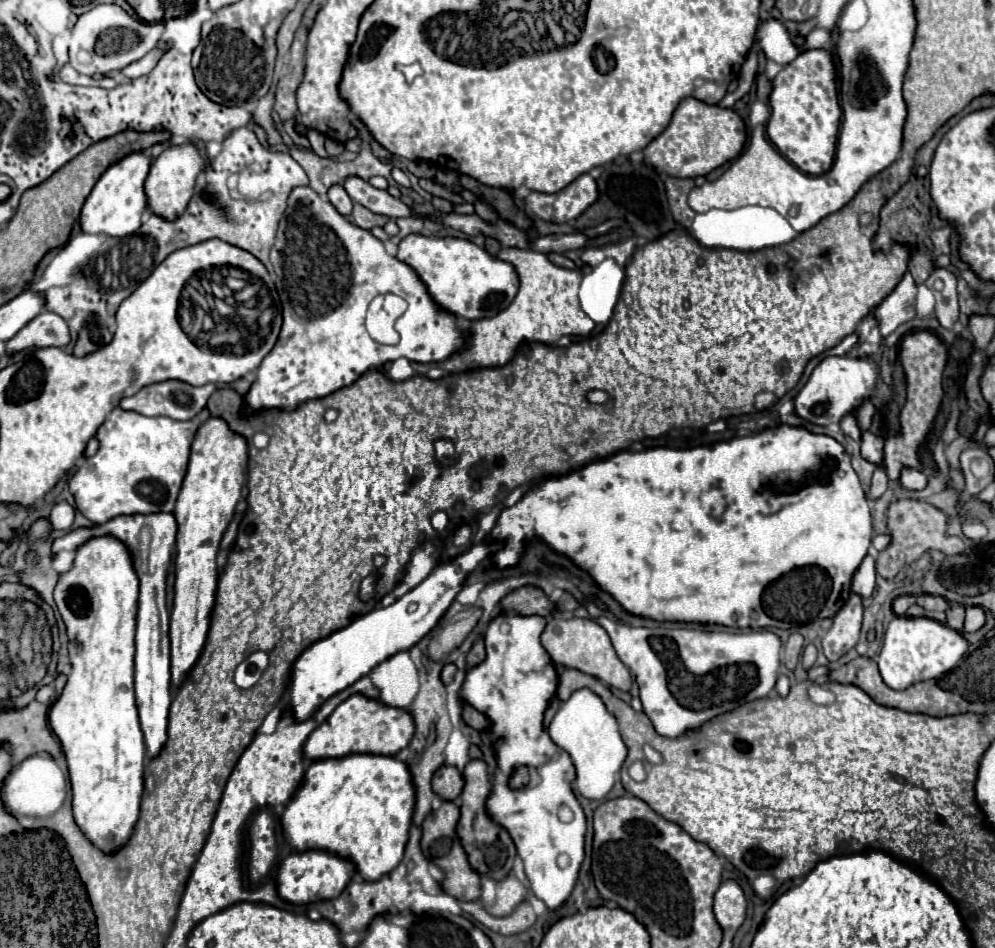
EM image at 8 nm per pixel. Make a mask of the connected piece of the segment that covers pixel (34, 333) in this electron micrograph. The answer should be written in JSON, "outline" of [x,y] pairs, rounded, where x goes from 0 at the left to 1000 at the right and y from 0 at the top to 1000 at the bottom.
{"outline":[[[42,328],[6,362],[6,372],[16,372],[26,366],[64,366],[68,362],[70,349],[66,339],[52,328]]]}

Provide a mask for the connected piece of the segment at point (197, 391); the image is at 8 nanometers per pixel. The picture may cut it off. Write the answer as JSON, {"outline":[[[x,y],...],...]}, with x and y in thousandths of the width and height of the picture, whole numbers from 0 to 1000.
{"outline":[[[169,400],[143,408],[137,417],[123,421],[121,429],[143,438],[167,438],[177,444],[189,444],[207,429],[215,410],[215,404],[193,408],[185,402]]]}

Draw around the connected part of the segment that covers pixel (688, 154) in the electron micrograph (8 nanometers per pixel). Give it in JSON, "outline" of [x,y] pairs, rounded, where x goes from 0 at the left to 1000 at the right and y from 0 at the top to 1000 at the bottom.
{"outline":[[[691,102],[677,117],[673,132],[647,157],[647,170],[659,180],[669,180],[677,187],[712,185],[716,178],[740,168],[750,153],[750,145],[748,126],[738,115],[712,111],[704,104]]]}

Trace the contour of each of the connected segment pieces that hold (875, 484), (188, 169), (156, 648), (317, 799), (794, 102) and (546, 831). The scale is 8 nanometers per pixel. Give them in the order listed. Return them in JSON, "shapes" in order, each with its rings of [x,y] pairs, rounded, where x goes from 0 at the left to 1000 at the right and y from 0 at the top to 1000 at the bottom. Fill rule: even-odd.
{"shapes":[[[[886,486],[886,488],[880,491],[880,497],[876,501],[876,514],[872,518],[872,526],[874,528],[882,526],[890,518],[890,514],[892,514],[892,501],[890,501],[890,493],[888,493],[888,486]]],[[[183,151],[183,153],[169,153],[159,168],[155,168],[149,189],[147,189],[147,206],[149,206],[149,218],[167,229],[167,231],[177,231],[181,229],[197,199],[197,189],[205,180],[207,168],[203,166],[201,157],[197,151]]],[[[151,541],[151,543],[123,543],[115,545],[113,550],[94,556],[94,558],[74,558],[64,566],[54,569],[52,573],[53,600],[62,605],[69,600],[69,590],[72,595],[75,581],[82,571],[88,571],[96,564],[115,564],[125,571],[133,585],[135,585],[135,600],[141,609],[141,632],[139,632],[139,659],[137,659],[137,744],[141,752],[141,765],[147,782],[147,796],[149,801],[157,799],[167,784],[167,767],[169,767],[169,748],[173,739],[173,716],[171,716],[171,676],[169,676],[169,640],[167,640],[167,604],[173,592],[173,577],[177,573],[179,552],[175,541]],[[151,562],[151,571],[147,575],[147,585],[143,577],[143,566]]],[[[354,794],[346,799],[320,801],[310,807],[302,832],[287,849],[283,860],[283,874],[287,887],[295,898],[328,896],[332,900],[356,908],[358,919],[368,929],[378,929],[380,925],[392,921],[406,902],[406,893],[410,889],[410,877],[414,870],[416,845],[418,845],[418,832],[414,826],[414,815],[408,803],[396,796]]],[[[816,52],[806,56],[806,60],[790,69],[790,73],[784,75],[776,88],[776,121],[770,134],[774,149],[804,180],[814,185],[830,182],[838,170],[840,147],[846,126],[846,117],[840,104],[840,81],[834,54]]],[[[501,647],[488,664],[488,695],[468,706],[460,737],[494,758],[494,775],[498,780],[509,777],[503,786],[503,813],[496,818],[496,832],[488,845],[488,853],[517,885],[537,944],[553,959],[559,959],[573,946],[581,929],[581,919],[587,908],[589,862],[573,830],[577,824],[577,807],[571,794],[559,788],[545,767],[547,750],[561,725],[559,704],[543,678],[547,659],[549,653],[541,649]],[[517,807],[529,807],[541,815],[543,826],[515,832],[513,820]],[[563,849],[571,849],[577,855],[577,866],[565,868],[561,864],[559,858]]]]}

